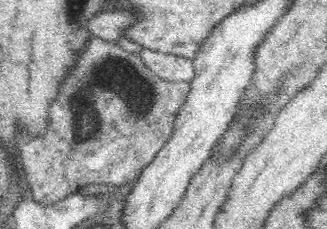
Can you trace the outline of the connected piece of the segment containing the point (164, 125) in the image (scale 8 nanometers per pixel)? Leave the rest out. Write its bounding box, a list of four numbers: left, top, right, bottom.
[18,36,189,205]

